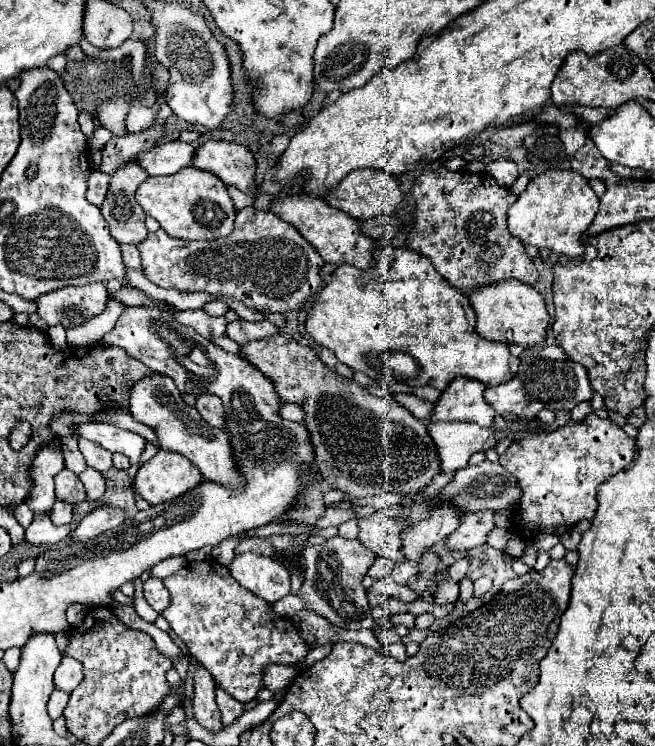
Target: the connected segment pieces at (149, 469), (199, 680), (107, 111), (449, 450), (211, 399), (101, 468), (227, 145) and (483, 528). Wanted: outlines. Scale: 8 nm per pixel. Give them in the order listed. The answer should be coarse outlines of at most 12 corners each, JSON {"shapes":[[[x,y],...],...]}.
{"shapes":[[[158,450],[134,484],[148,504],[204,480],[188,458]],[[200,662],[194,668],[194,718],[222,728],[216,682]],[[124,100],[100,108],[100,126],[116,136],[128,134]],[[502,416],[490,436],[478,424],[430,422],[440,474],[466,468],[486,452],[512,436]],[[212,394],[196,398],[196,410],[210,426],[226,428],[222,400]],[[78,440],[78,448],[88,466],[98,472],[112,468],[112,452]],[[210,140],[194,166],[248,196],[256,158],[242,144]],[[466,512],[448,536],[448,552],[486,542],[494,512]]]}

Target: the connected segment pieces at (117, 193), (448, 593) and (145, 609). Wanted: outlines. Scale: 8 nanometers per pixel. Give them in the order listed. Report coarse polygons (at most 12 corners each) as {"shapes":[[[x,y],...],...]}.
{"shapes":[[[136,158],[112,176],[102,216],[118,244],[148,234],[136,188],[148,172]],[[454,580],[440,584],[434,590],[434,604],[456,602],[460,594]],[[134,580],[137,614],[146,622],[154,623],[159,613],[145,600],[143,583]]]}

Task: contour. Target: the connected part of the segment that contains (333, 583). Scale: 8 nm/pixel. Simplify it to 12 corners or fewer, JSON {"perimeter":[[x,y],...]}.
{"perimeter":[[340,536],[302,552],[306,578],[274,604],[374,630],[362,578],[376,554]]}

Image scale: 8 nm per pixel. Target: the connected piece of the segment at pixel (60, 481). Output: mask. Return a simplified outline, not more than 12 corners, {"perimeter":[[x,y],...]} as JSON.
{"perimeter":[[62,470],[56,474],[56,500],[76,506],[86,500],[80,478]]}

